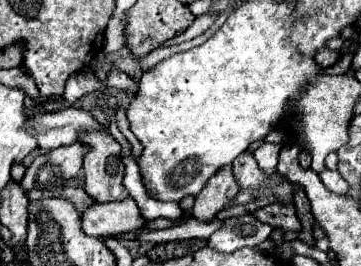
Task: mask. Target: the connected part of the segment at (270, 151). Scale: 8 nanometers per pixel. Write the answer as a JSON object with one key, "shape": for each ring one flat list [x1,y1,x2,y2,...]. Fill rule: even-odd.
{"shape":[[262,143,262,145,254,151,254,157,256,157,260,169,264,169,266,173,274,173,274,171,276,171,276,161,278,161,278,157,280,157,280,149,282,149,282,145]]}

